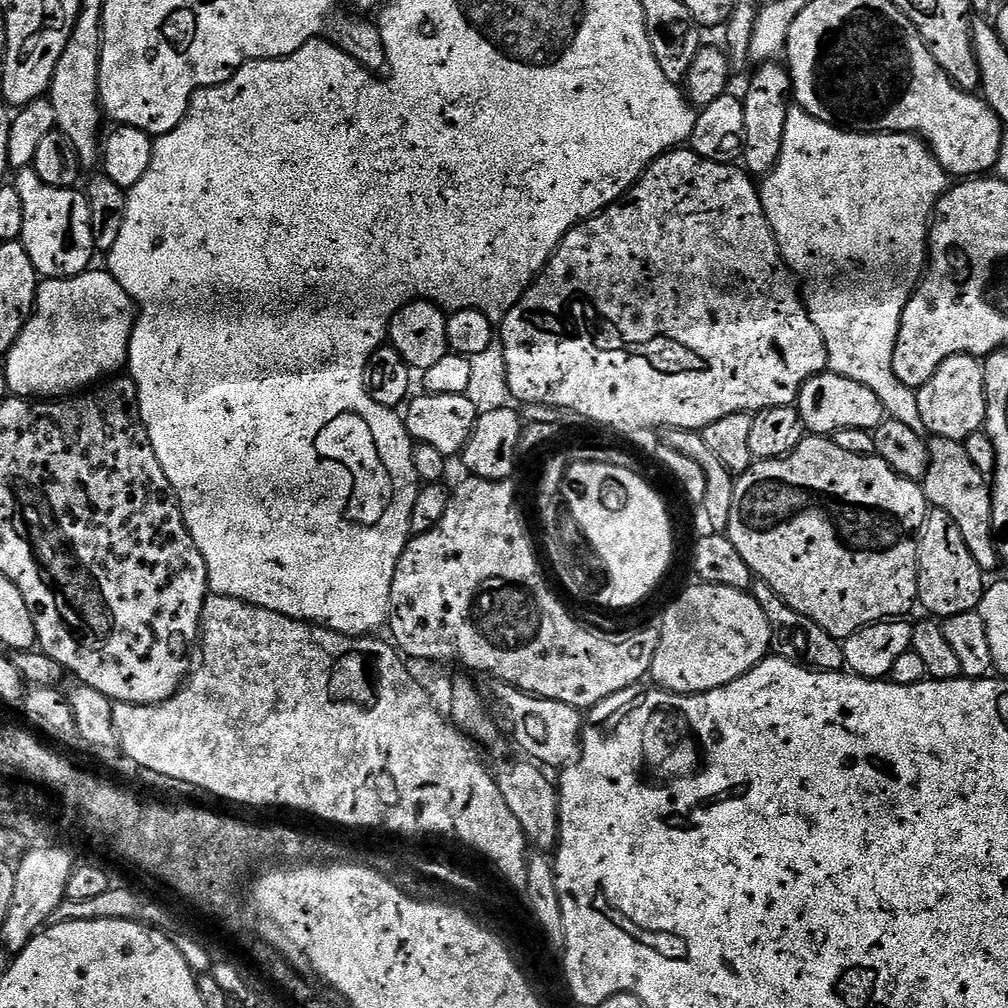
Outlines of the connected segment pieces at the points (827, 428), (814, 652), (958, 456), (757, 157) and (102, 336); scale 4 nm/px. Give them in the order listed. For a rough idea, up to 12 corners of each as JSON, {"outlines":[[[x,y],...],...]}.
{"outlines":[[[831,370],[804,384],[798,407],[818,436],[872,432],[882,402]],[[756,580],[771,651],[813,672],[845,667],[844,646]],[[928,440],[922,487],[992,574],[992,486],[961,441]],[[764,62],[742,93],[742,164],[775,168],[790,107],[790,76]],[[111,272],[45,279],[2,364],[16,398],[68,398],[128,363]]]}

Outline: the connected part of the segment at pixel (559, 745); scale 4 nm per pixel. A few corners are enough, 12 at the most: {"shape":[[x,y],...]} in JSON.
{"shape":[[495,686],[517,746],[557,770],[579,757],[581,709]]}

